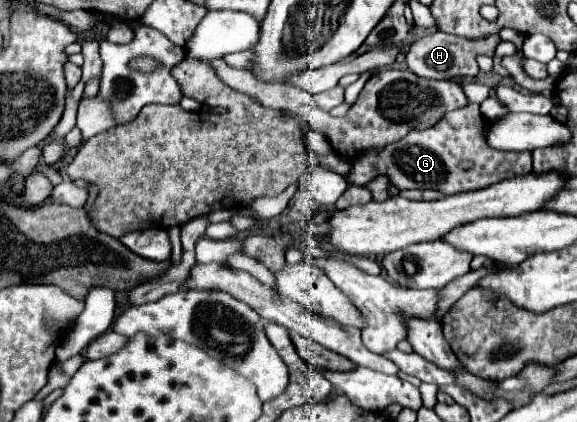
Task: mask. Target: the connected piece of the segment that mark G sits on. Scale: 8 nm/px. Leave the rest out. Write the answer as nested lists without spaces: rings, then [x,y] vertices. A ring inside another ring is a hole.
[[[468,104],[466,108],[448,112],[438,124],[428,130],[412,130],[396,144],[384,148],[384,152],[362,156],[356,160],[348,172],[350,186],[364,186],[378,174],[386,174],[400,190],[418,188],[418,190],[438,190],[442,194],[460,194],[482,190],[492,184],[498,184],[508,178],[524,176],[532,172],[532,154],[530,152],[498,152],[484,144],[484,138],[478,128],[480,104]]]

